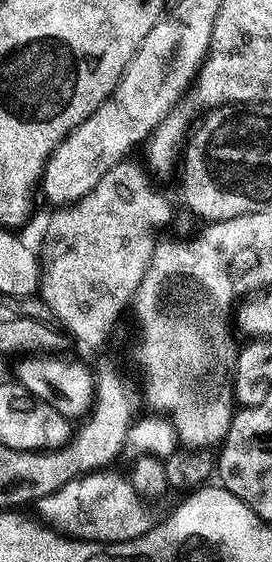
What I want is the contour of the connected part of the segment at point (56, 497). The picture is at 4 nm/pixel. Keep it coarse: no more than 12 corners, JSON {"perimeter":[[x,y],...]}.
{"perimeter":[[125,473],[44,496],[41,517],[84,542],[127,542],[156,518]]}

